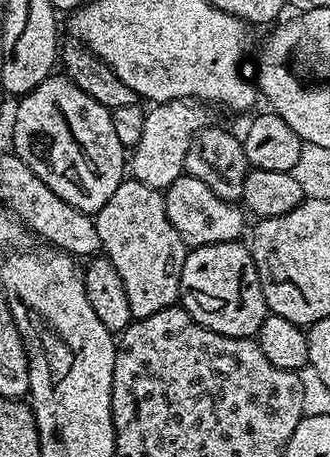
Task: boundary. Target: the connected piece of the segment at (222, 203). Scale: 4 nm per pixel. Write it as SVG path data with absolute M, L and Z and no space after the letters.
M186 172L177 180L173 180L173 184L167 186L163 199L169 224L177 228L177 236L181 236L181 240L189 248L208 246L218 242L237 242L244 237L244 211L236 203L227 202L221 196L217 196L213 188L201 184L201 180L189 176Z

